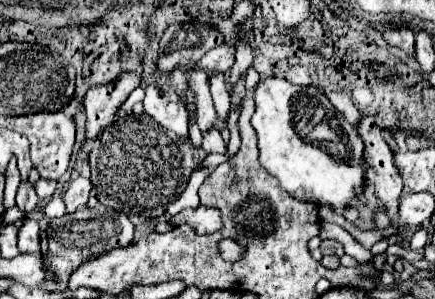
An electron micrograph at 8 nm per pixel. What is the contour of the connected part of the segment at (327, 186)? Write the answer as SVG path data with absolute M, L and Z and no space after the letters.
M265 78L253 92L255 114L251 126L257 132L259 162L291 196L321 206L343 210L355 198L355 186L363 186L363 142L341 112L315 86L297 86L283 78Z

